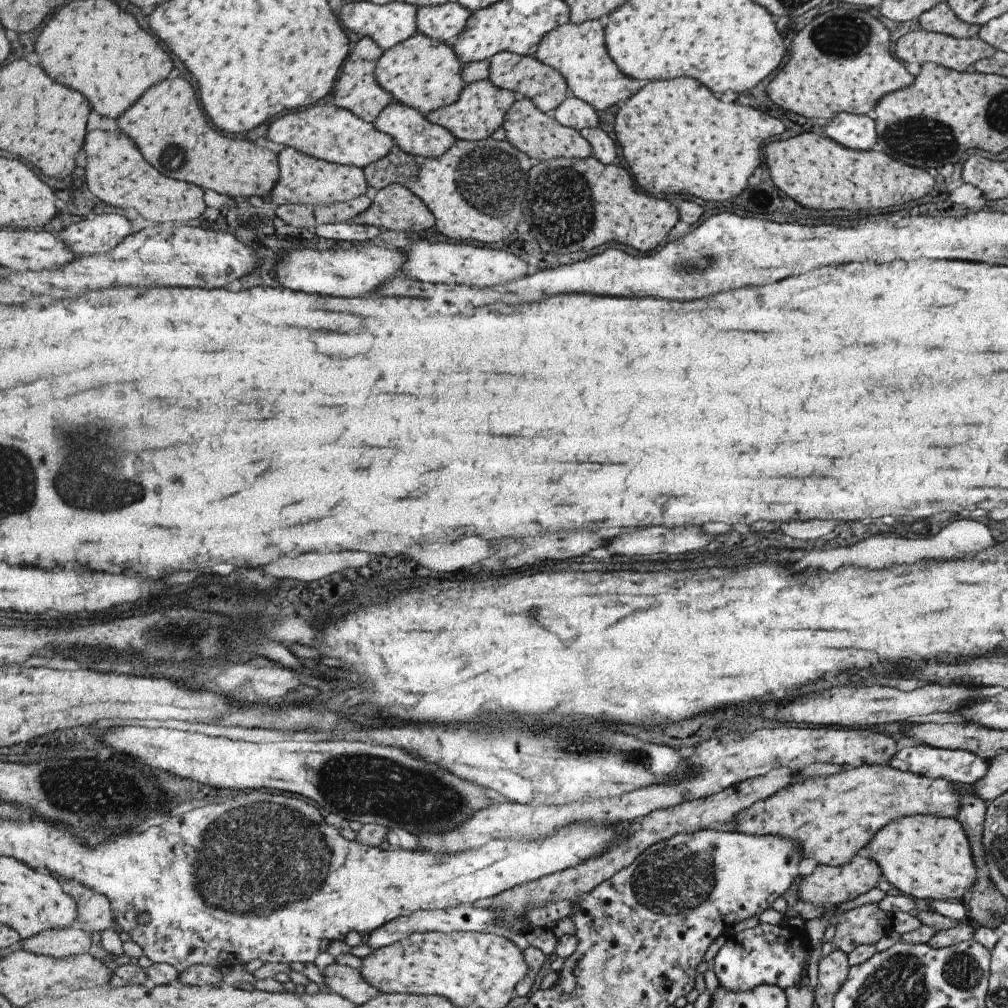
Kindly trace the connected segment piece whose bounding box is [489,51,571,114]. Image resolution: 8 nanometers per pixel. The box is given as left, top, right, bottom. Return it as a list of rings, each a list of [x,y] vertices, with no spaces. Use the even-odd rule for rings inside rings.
[[[510,51],[498,53],[490,59],[489,79],[497,87],[511,90],[522,98],[529,98],[540,111],[552,114],[571,95],[566,78],[555,68],[539,62],[534,55],[522,56]]]

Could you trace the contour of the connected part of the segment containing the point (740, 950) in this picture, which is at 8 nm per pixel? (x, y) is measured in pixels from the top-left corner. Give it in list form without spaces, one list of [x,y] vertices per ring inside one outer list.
[[[757,924],[737,934],[729,933],[726,942],[715,954],[711,968],[715,972],[719,988],[725,988],[729,992],[745,992],[761,984],[774,985],[784,990],[801,981],[801,974],[805,973],[808,965],[808,949],[804,928],[794,930],[787,924]]]

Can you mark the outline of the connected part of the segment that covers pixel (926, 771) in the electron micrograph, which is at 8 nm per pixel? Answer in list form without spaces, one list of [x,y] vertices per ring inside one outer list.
[[[924,745],[909,746],[909,748],[895,752],[887,765],[900,772],[908,771],[929,779],[942,779],[953,784],[972,786],[979,778],[984,777],[988,762],[971,754],[971,752],[967,752],[967,750],[939,749]]]

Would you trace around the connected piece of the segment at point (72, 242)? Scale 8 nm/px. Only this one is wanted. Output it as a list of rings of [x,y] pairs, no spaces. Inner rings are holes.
[[[107,212],[94,220],[73,222],[59,232],[61,240],[67,242],[79,256],[107,254],[130,235],[130,221],[114,212]]]

